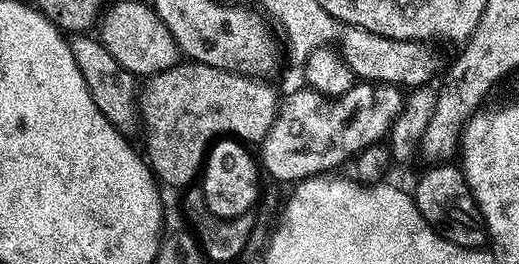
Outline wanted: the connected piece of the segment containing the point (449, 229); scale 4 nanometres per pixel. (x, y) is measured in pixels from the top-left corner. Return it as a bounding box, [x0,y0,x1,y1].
[412,163,487,248]

